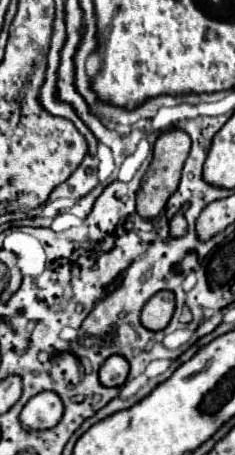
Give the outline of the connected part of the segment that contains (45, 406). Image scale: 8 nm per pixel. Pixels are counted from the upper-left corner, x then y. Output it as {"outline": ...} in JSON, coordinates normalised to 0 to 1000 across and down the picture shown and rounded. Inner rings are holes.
{"outline":[[[196,857],[136,870],[111,884],[111,892],[94,897],[85,923],[119,945],[196,945],[255,927],[264,905],[272,905],[272,892],[255,870],[221,857]]]}

